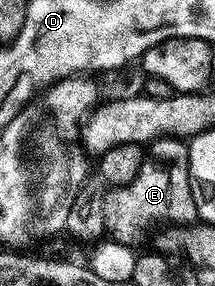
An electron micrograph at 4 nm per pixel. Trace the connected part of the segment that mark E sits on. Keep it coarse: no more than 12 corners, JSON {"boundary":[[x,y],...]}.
{"boundary":[[151,141],[137,178],[105,198],[110,239],[197,217],[187,144]]}

